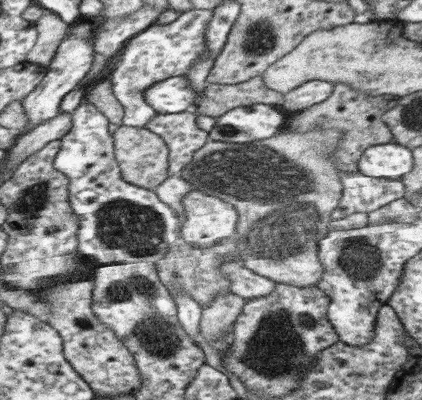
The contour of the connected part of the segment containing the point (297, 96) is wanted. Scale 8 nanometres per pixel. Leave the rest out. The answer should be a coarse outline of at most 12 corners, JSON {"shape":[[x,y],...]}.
{"shape":[[310,80],[282,96],[276,108],[306,110],[334,90],[328,80]]}

